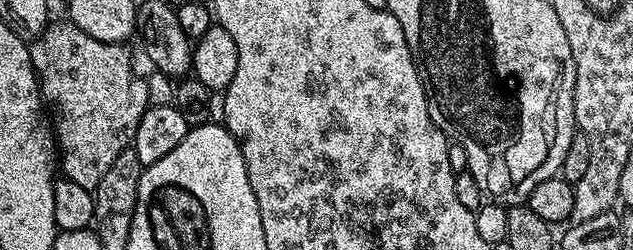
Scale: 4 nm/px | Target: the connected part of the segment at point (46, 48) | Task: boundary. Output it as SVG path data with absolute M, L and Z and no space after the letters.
M72 22L64 23L46 24L40 36L29 44L29 57L37 74L44 103L51 113L51 127L59 149L60 171L61 168L65 171L62 172L64 179L79 182L79 186L94 190L119 152L132 145L139 118L143 118L146 108L150 107L149 95L144 79L133 73L133 64L129 61L129 52L124 43L99 42L99 38L83 34L83 30L79 30L79 26Z

